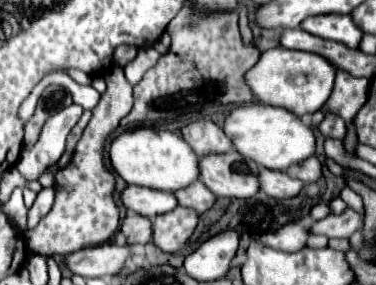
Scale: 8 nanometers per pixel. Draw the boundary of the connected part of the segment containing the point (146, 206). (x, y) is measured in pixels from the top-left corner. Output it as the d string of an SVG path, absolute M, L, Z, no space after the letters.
M128 185L122 191L122 203L126 205L128 211L134 211L148 219L178 207L178 199L174 197L174 193L156 191L156 189L138 187L138 185Z

